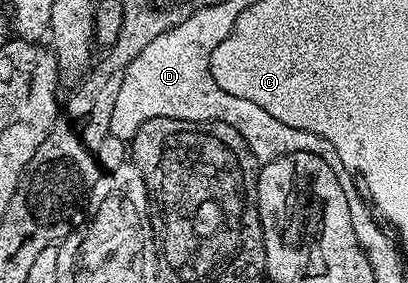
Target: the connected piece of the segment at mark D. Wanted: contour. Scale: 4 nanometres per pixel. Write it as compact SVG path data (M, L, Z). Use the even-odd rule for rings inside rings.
M176 30L170 36L150 42L150 46L146 46L146 50L142 50L142 54L130 62L126 78L122 78L122 90L118 90L118 98L114 102L114 114L110 114L111 135L122 138L125 142L131 141L145 120L154 118L217 120L234 126L234 130L240 132L240 137L260 166L282 158L288 152L319 153L325 147L324 140L318 134L310 134L310 130L298 130L294 126L286 126L286 122L278 122L278 118L264 116L260 106L246 102L246 98L240 98L239 105L234 106L230 112L218 110L216 106L220 106L220 96L224 96L224 92L216 90L220 94L210 94L212 80L194 82L194 76L190 78L190 66L194 70L190 56L184 58L178 54L178 44L188 48L188 38L182 32L184 30Z

